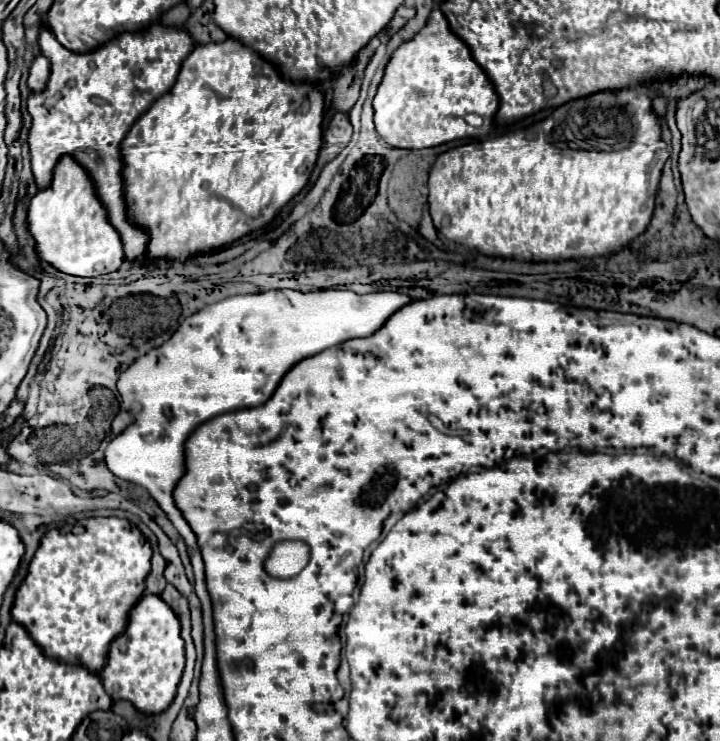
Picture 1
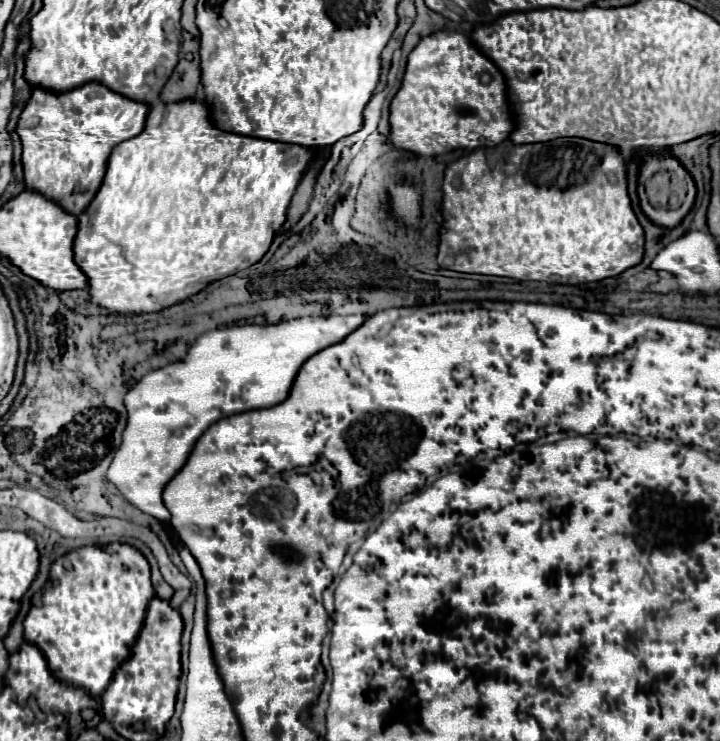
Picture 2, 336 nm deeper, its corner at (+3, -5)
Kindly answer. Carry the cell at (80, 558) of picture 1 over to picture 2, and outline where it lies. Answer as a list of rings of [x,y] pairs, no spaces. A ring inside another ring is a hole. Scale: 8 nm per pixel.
[[[130,544],[82,546],[76,552],[60,556],[52,568],[46,586],[40,590],[40,608],[32,608],[24,618],[24,640],[36,644],[48,660],[48,670],[62,682],[84,688],[92,696],[100,696],[110,684],[114,670],[130,656],[130,648],[142,628],[146,608],[154,598],[150,582],[150,566],[140,550]]]

